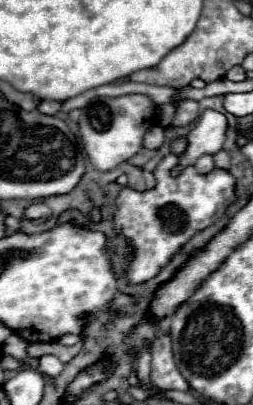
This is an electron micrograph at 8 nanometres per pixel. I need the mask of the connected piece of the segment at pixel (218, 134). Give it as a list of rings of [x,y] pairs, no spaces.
[[[204,110],[198,124],[188,134],[186,150],[178,156],[178,164],[172,168],[172,176],[178,176],[184,168],[194,166],[204,154],[216,154],[222,150],[226,138],[226,116],[214,110]]]

